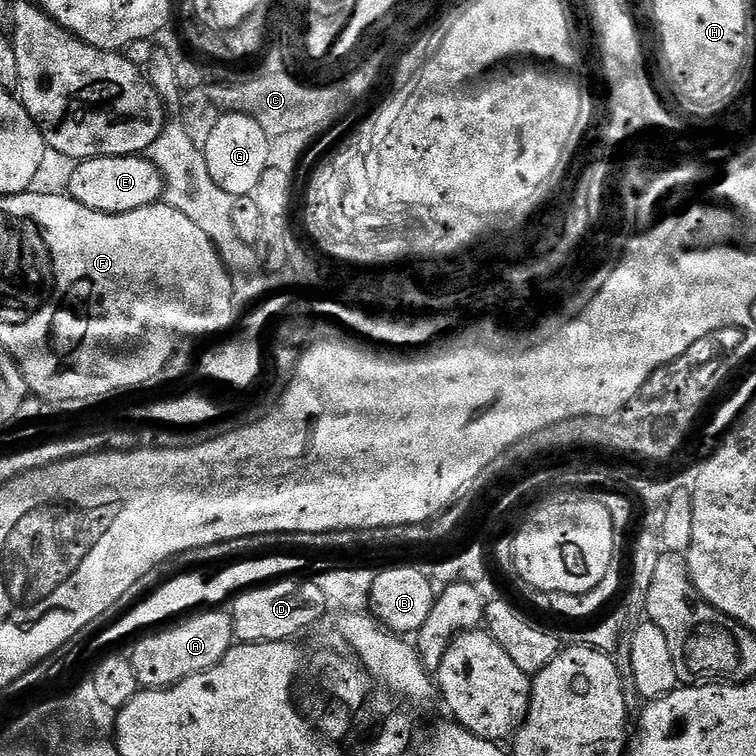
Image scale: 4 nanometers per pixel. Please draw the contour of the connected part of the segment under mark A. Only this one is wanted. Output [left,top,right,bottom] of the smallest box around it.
[130,610,233,689]

